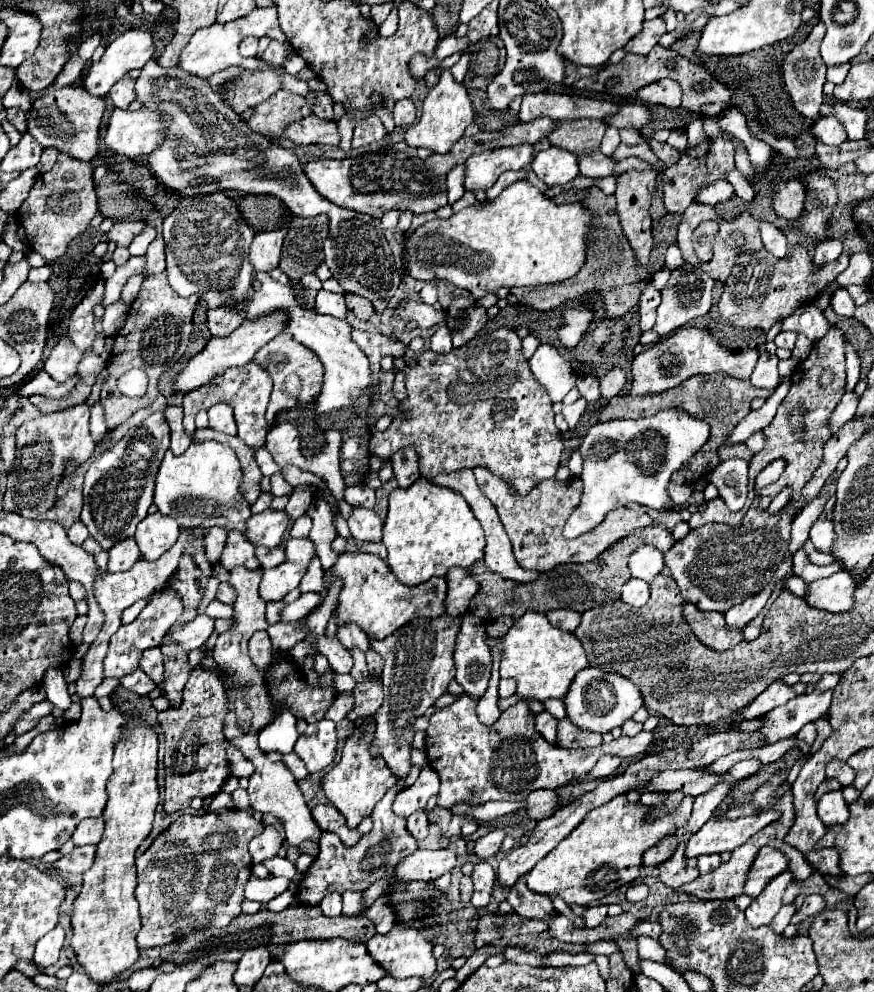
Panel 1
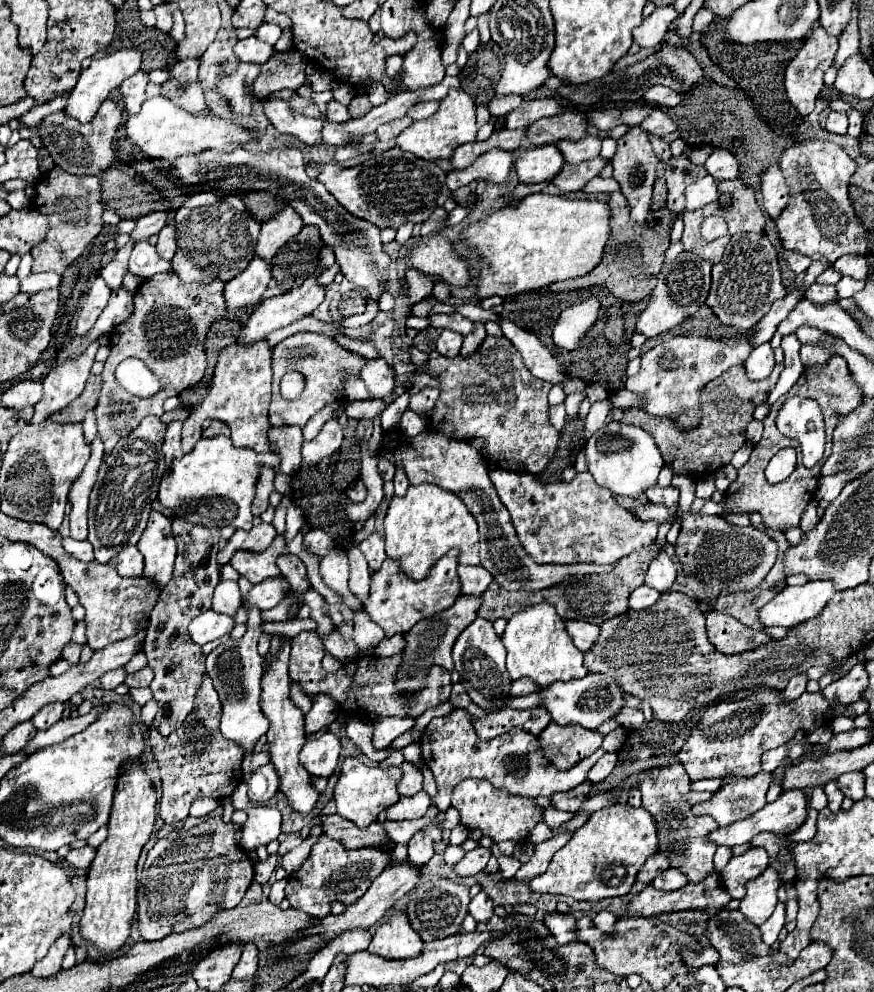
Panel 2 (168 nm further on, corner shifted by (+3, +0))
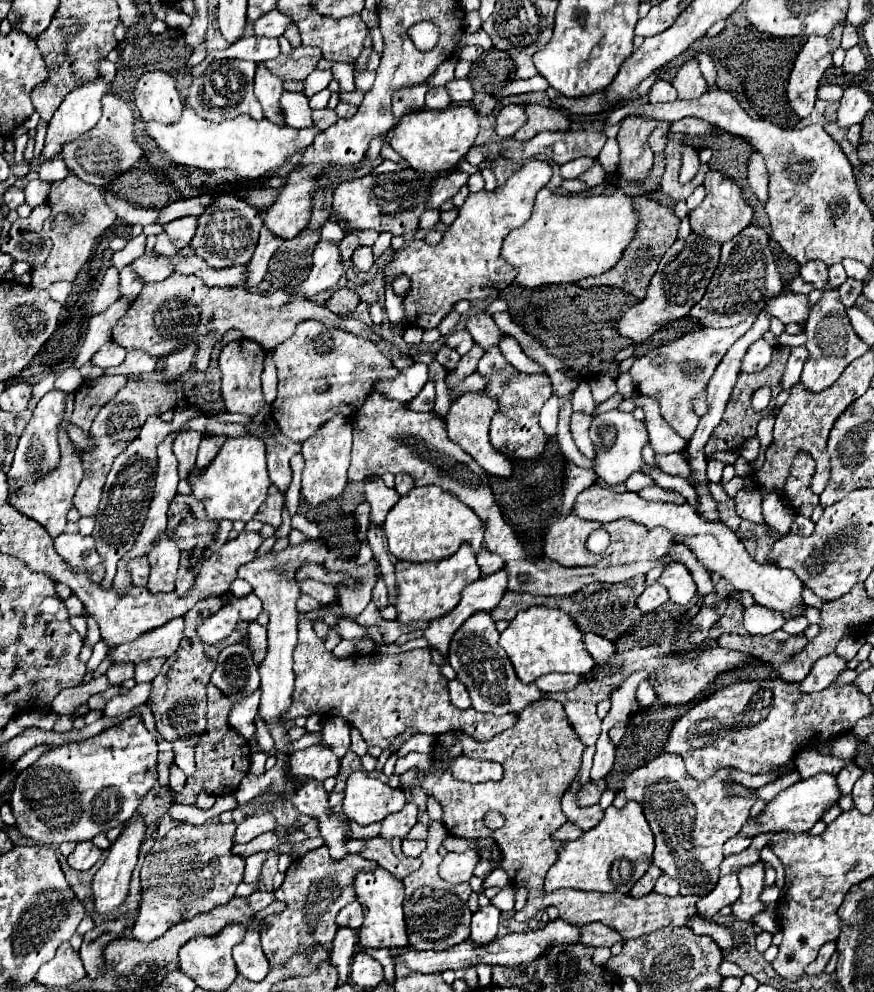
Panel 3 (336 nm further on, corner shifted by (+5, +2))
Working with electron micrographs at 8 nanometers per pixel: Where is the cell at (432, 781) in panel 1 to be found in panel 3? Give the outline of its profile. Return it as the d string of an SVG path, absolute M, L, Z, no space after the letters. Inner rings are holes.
M405 804L401 812L395 812L381 822L381 838L403 840L409 834L409 830L415 826L415 822L417 822L417 806Z

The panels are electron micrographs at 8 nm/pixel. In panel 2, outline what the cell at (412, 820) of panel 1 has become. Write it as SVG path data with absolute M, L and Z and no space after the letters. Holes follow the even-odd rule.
M425 830L415 832L413 838L409 840L407 848L409 848L409 860L411 860L413 864L417 864L417 866L427 864L427 862L431 860L433 852L435 852L435 850L433 850L433 840L431 840L431 836L429 836Z

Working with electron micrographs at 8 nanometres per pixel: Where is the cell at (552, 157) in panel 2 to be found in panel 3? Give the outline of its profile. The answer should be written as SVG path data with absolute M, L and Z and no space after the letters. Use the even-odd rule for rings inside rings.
M527 160L497 190L469 194L467 202L459 208L457 220L445 230L443 240L437 246L429 246L423 240L411 240L397 254L389 248L383 254L385 284L391 286L399 274L411 280L411 288L403 296L407 324L391 324L391 328L399 336L403 336L409 326L423 330L437 328L459 300L483 300L491 296L493 290L509 286L515 280L515 266L501 260L501 244L511 230L527 222L537 192L547 186L551 176L553 168L547 160Z

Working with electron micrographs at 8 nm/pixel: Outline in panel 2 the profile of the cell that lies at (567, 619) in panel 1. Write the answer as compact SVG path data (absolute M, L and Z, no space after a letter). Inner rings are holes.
M565 620L565 628L567 628L569 636L573 638L575 646L581 652L587 652L599 636L599 626L589 624L589 622L569 622L569 620Z

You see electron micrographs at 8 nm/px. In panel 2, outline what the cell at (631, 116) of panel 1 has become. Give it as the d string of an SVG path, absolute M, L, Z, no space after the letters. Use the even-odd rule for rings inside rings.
M653 108L649 118L645 118L645 122L641 122L639 128L645 130L647 134L655 134L655 136L665 136L665 134L677 130L675 122L663 110L659 110L659 108Z

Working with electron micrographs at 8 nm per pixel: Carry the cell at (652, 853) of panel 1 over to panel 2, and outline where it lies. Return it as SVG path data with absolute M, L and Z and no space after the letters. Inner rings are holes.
M655 852L647 858L643 868L637 872L637 880L643 884L651 884L653 878L667 868L669 868L669 858L665 858L665 854L661 854L661 852Z

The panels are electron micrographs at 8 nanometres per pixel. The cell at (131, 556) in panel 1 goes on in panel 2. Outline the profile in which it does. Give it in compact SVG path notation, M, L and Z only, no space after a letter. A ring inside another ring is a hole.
M123 546L121 552L109 560L109 566L113 566L121 576L137 578L143 574L143 556L135 546Z

